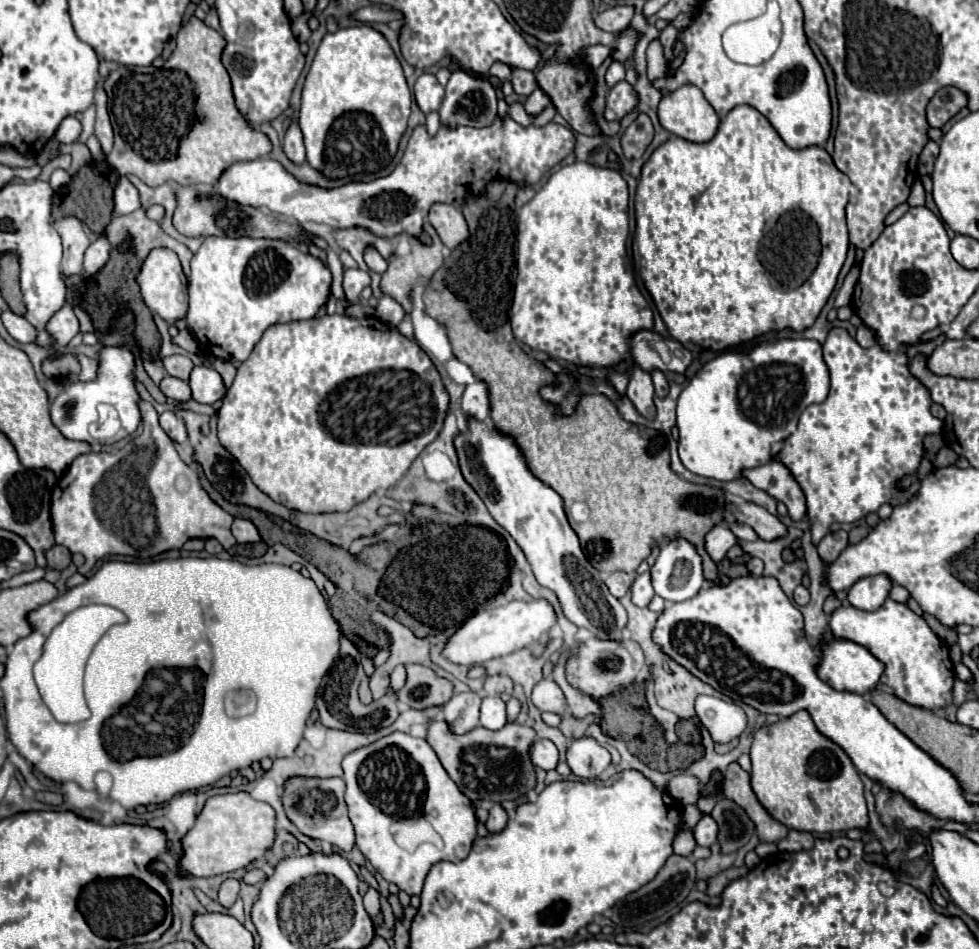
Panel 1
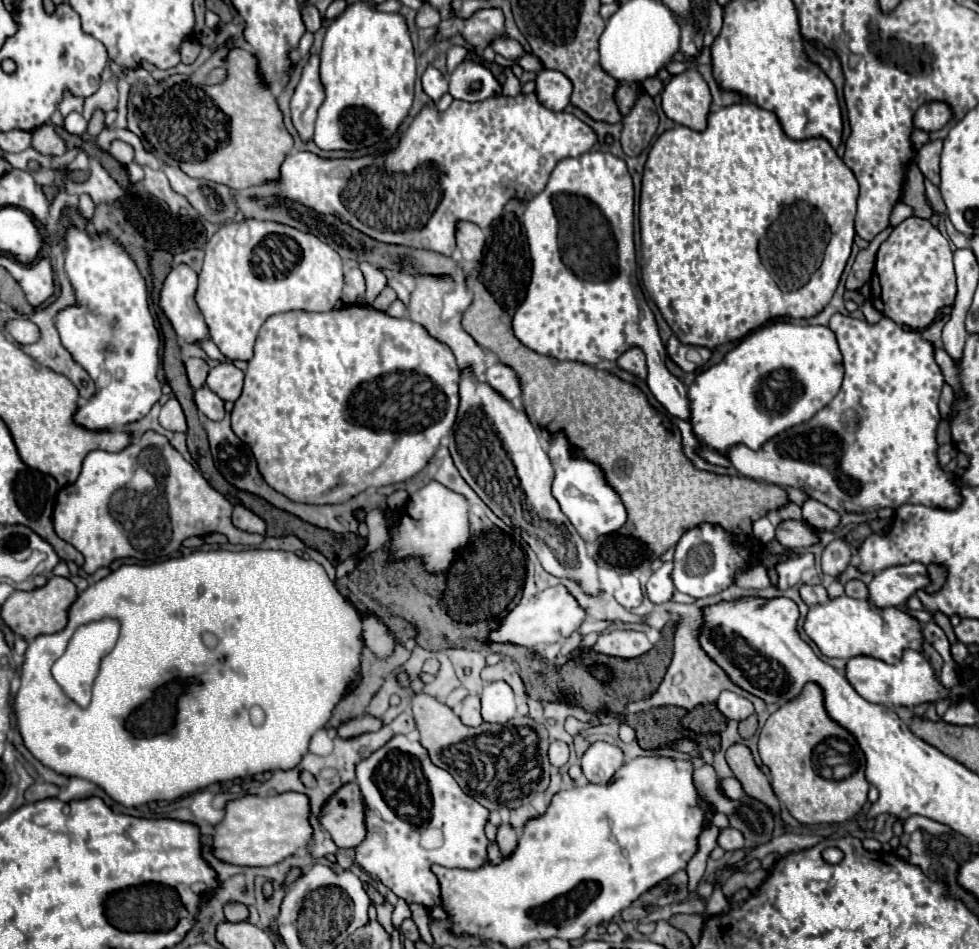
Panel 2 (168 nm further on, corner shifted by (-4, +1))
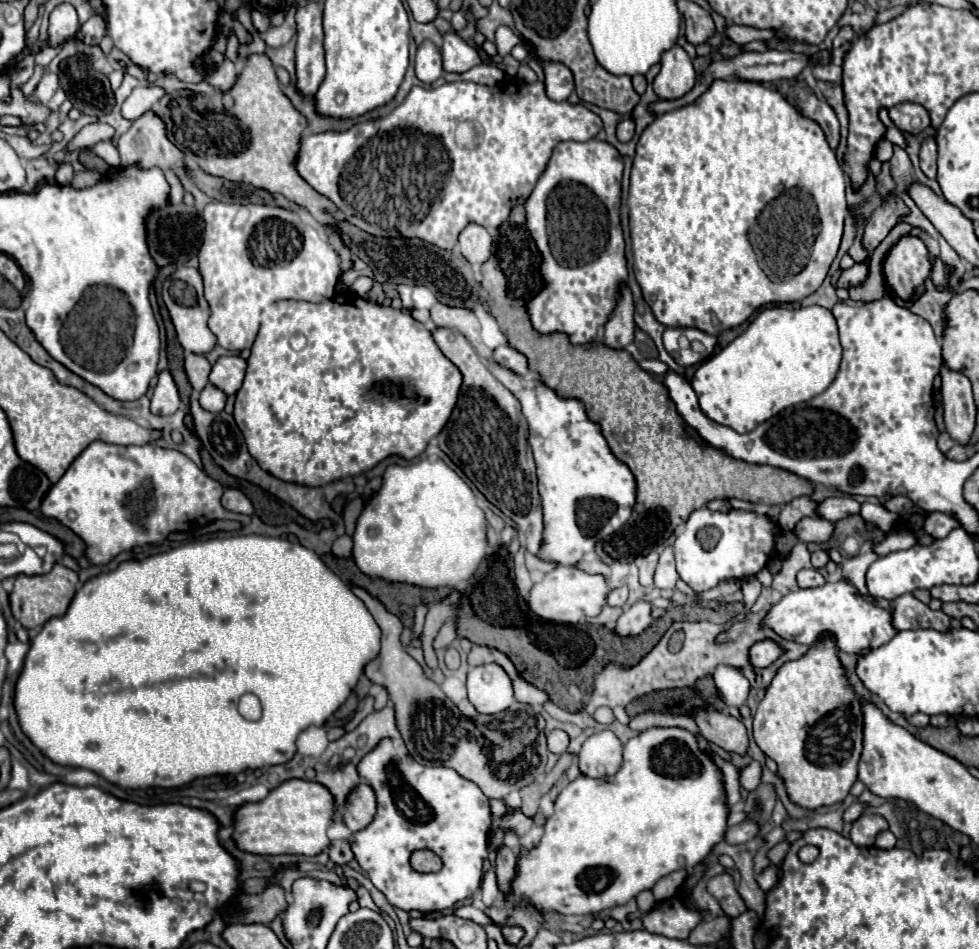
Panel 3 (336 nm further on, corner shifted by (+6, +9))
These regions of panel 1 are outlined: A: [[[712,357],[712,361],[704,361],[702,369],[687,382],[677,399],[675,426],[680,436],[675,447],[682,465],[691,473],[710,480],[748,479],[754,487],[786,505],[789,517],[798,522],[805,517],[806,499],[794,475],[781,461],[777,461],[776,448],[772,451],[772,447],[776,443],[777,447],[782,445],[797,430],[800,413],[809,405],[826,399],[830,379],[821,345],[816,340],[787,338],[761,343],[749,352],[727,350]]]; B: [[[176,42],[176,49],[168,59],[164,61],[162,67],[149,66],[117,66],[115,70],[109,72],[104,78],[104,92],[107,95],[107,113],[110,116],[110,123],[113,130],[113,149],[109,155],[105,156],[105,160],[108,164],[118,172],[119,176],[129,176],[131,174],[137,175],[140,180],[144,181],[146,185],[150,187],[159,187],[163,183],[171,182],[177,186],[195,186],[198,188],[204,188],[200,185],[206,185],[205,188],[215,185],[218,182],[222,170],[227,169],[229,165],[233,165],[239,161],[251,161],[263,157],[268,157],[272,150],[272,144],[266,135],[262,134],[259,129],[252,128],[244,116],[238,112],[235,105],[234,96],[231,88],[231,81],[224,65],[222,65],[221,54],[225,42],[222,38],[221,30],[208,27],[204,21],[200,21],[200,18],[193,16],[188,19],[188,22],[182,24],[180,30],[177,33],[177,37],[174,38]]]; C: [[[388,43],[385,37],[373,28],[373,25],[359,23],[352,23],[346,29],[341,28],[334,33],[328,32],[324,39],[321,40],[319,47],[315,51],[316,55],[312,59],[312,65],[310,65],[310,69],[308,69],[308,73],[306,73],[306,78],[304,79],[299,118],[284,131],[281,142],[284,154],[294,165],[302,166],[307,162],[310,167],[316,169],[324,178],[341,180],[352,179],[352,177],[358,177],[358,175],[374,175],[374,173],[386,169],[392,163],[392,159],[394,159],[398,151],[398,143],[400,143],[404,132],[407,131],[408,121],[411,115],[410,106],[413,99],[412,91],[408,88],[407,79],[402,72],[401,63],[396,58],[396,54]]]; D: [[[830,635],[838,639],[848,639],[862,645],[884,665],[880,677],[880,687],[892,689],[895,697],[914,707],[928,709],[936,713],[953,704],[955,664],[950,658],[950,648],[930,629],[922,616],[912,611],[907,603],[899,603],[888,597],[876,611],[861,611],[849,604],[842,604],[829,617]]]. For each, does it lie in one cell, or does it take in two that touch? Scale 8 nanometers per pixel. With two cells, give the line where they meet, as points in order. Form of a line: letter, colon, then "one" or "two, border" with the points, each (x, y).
A: two, border (775, 457), (764, 464), (747, 468), (742, 473), (743, 477)
B: one
C: two, border (297, 121), (298, 128), (302, 134), (307, 161)
D: one

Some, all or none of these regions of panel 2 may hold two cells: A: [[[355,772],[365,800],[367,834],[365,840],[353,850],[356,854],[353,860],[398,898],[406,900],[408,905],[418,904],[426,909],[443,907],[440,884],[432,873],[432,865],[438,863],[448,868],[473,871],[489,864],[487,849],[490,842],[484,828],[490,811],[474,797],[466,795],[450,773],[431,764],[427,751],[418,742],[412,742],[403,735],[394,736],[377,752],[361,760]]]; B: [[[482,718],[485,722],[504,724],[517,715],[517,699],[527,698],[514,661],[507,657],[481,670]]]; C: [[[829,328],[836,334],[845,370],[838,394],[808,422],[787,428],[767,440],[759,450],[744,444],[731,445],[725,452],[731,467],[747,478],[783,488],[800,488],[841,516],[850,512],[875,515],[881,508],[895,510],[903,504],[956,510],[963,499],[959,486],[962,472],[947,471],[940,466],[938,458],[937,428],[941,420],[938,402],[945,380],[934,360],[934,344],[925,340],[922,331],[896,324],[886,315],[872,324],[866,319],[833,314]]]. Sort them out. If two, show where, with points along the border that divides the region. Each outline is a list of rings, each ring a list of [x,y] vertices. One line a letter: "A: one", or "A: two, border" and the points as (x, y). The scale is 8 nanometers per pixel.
A: one
B: two, border (484, 683), (495, 679), (502, 679), (517, 698)
C: one

